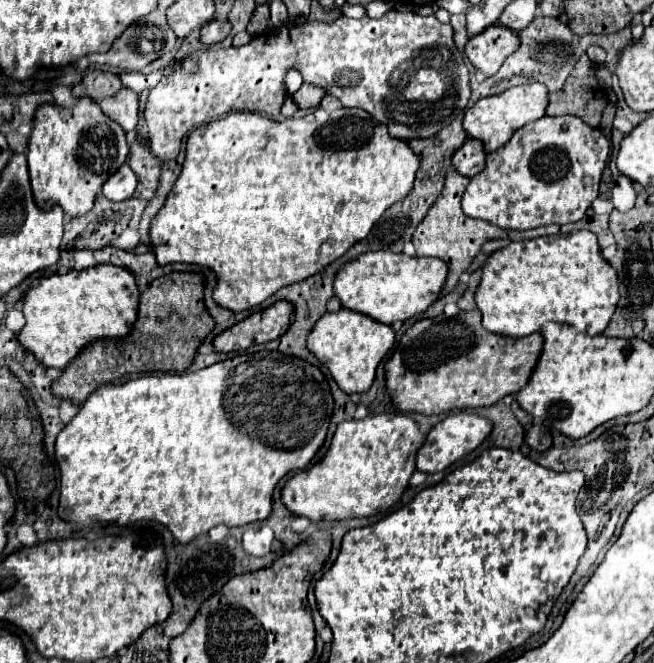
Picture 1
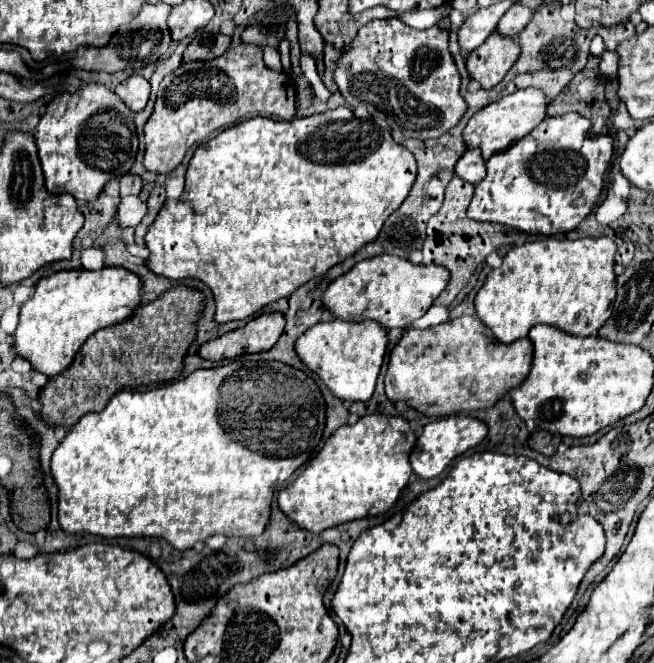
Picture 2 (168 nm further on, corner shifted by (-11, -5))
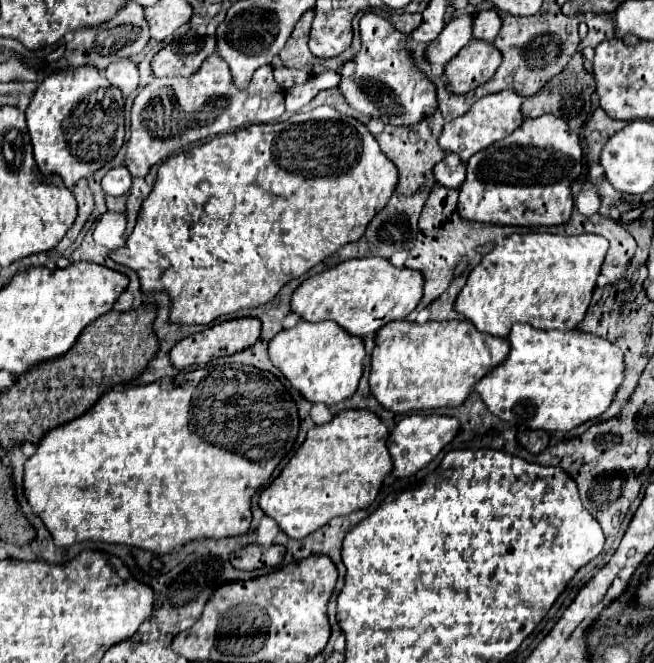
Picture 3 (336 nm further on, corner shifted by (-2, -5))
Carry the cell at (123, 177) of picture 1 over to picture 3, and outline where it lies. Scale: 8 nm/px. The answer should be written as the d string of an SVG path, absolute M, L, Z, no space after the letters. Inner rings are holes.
M119 166L105 174L101 186L103 186L105 194L109 194L109 196L123 196L131 190L131 182L133 182L133 178L131 178L129 170L125 166Z

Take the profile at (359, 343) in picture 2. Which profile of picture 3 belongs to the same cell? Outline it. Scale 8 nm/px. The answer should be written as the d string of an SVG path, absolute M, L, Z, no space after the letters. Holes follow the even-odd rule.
M299 322L275 336L269 344L271 360L281 374L297 388L309 402L321 402L333 406L351 398L363 376L363 360L367 356L365 342L359 336L351 336L335 322Z

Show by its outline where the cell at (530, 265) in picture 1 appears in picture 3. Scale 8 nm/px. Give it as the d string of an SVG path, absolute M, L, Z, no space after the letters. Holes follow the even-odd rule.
M533 232L533 234L511 234L501 244L497 244L487 256L483 256L481 264L471 270L467 284L459 292L455 300L455 310L463 314L467 320L475 324L479 332L507 338L509 330L523 322L531 324L539 330L575 330L577 324L585 318L585 312L591 304L593 290L597 286L597 276L601 272L601 264L605 260L609 242L597 234L581 234L581 236L557 236L549 232Z

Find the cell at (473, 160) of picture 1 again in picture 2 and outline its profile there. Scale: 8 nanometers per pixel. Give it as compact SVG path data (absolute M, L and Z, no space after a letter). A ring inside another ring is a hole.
M466 150L464 156L456 162L456 168L454 168L454 174L458 178L462 178L464 182L470 182L470 184L478 184L484 176L486 176L486 164L484 160L480 158L480 150Z

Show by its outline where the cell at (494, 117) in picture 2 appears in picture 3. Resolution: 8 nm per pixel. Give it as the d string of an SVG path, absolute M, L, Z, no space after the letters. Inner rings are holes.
M503 90L499 94L489 94L485 98L479 98L467 114L445 124L439 138L441 148L447 152L459 154L467 162L473 154L477 154L483 148L489 148L497 140L503 140L505 136L509 136L513 130L517 130L523 124L525 118L521 114L521 104L523 104L523 96L513 90Z

